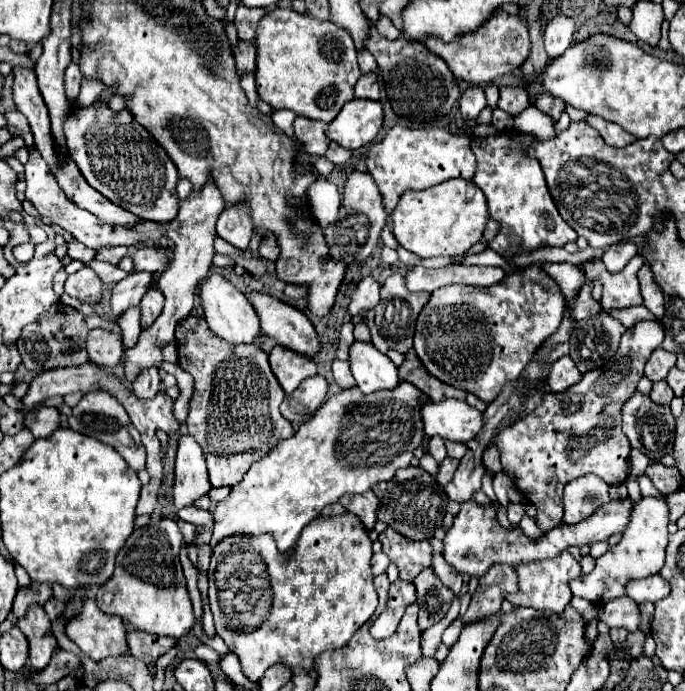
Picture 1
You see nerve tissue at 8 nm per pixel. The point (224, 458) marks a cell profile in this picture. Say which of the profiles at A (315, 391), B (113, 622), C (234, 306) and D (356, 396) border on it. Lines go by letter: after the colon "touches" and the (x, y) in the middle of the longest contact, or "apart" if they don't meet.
A: touches (284, 416)
B: apart
C: touches (220, 337)
D: touches (263, 458)

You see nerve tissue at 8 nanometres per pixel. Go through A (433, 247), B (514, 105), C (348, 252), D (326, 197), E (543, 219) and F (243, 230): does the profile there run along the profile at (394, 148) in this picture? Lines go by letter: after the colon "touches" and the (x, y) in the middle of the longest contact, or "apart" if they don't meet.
A: touches (427, 188)
B: apart
C: touches (380, 191)
D: apart
E: touches (474, 156)
F: apart

